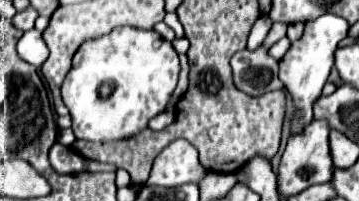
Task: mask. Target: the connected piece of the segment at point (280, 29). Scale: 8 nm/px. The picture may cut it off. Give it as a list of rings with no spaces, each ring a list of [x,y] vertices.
[[[275,22],[275,24],[273,24],[273,28],[271,28],[271,32],[269,32],[269,36],[265,38],[263,46],[267,46],[267,48],[269,48],[275,40],[283,38],[283,36],[285,36],[285,32],[287,32],[287,24],[283,24],[283,22]]]

